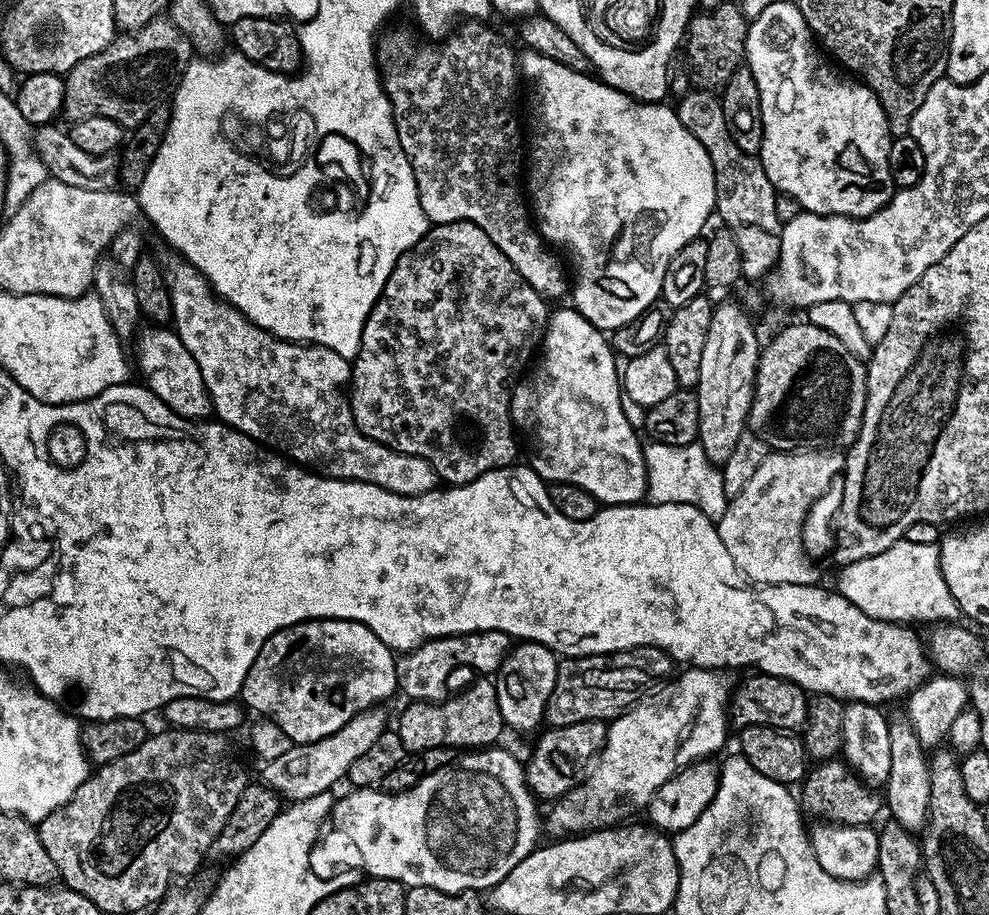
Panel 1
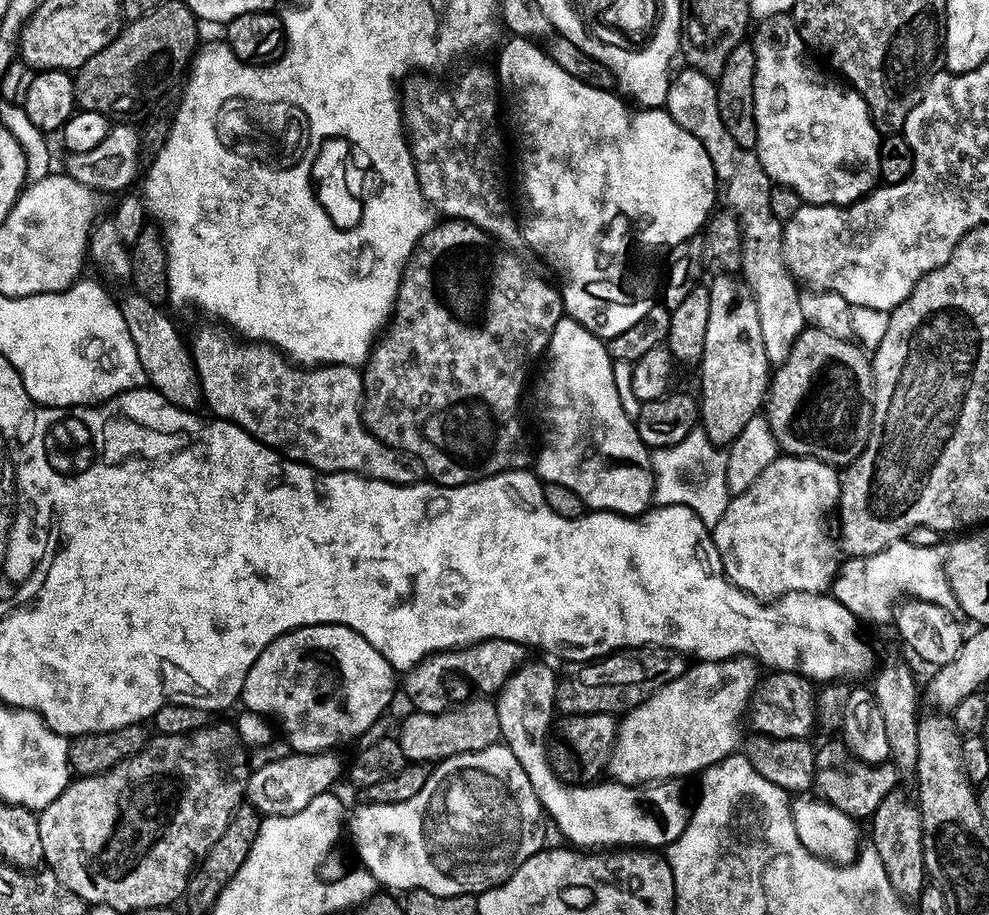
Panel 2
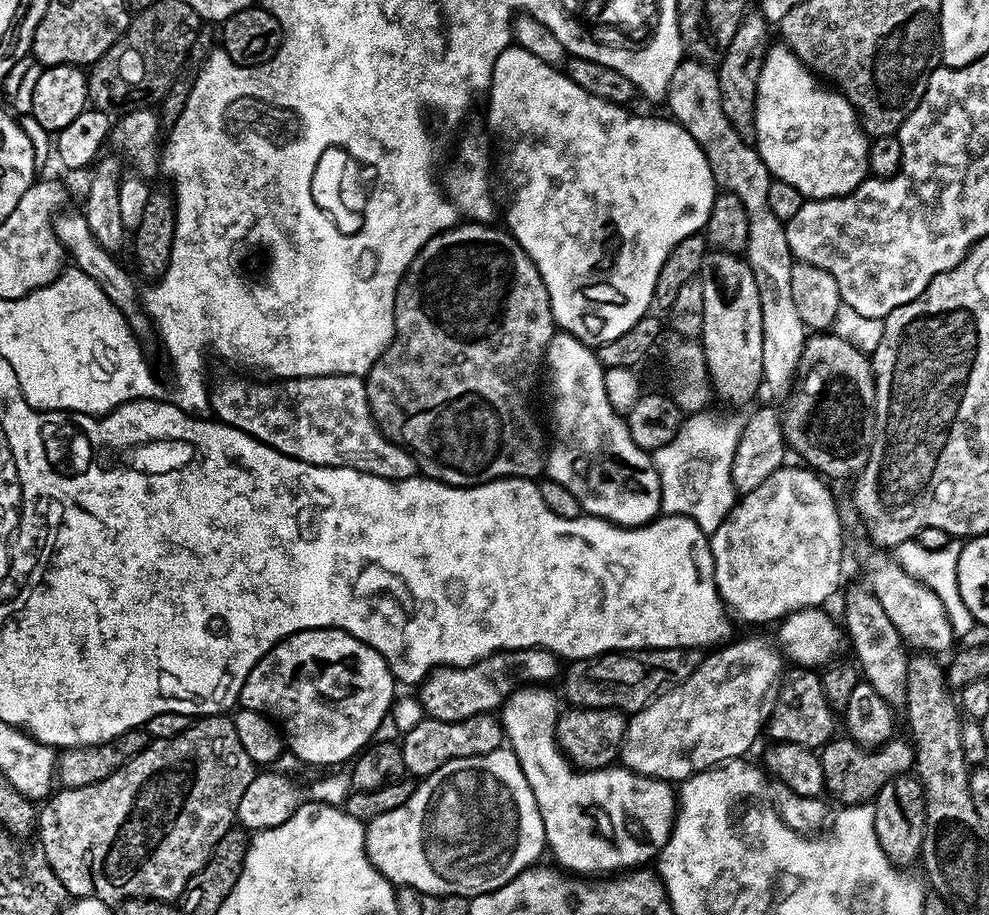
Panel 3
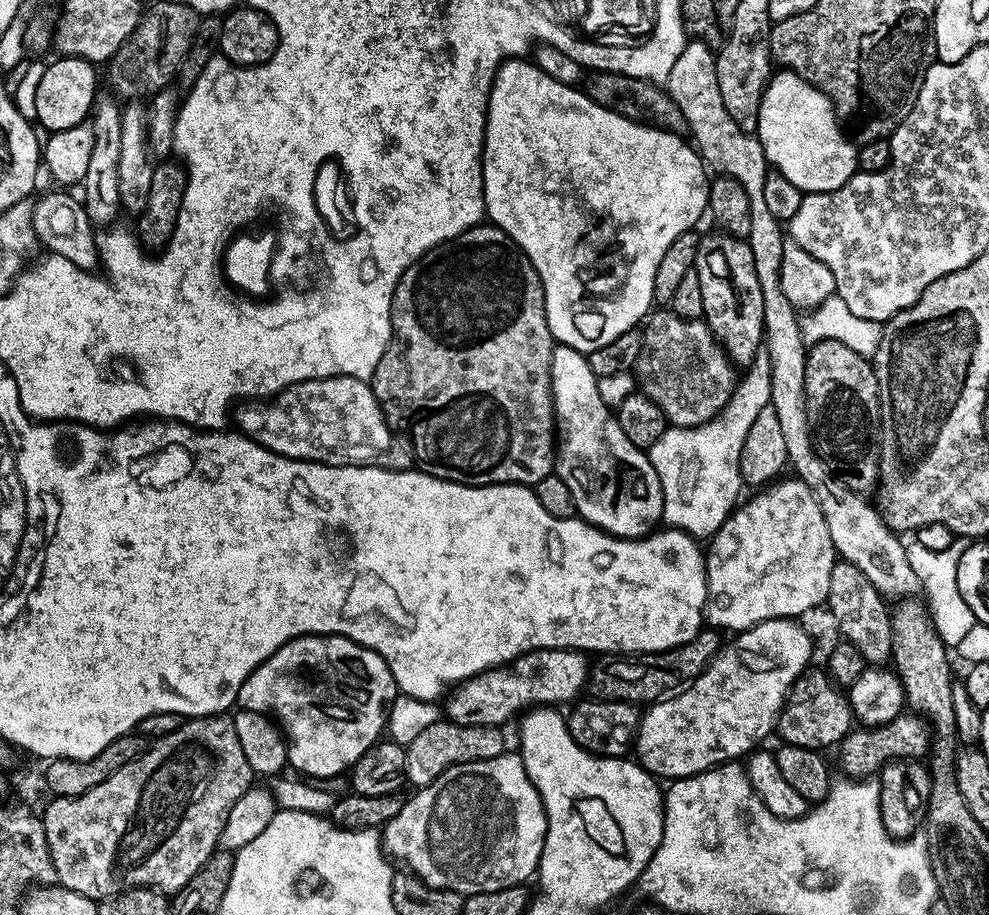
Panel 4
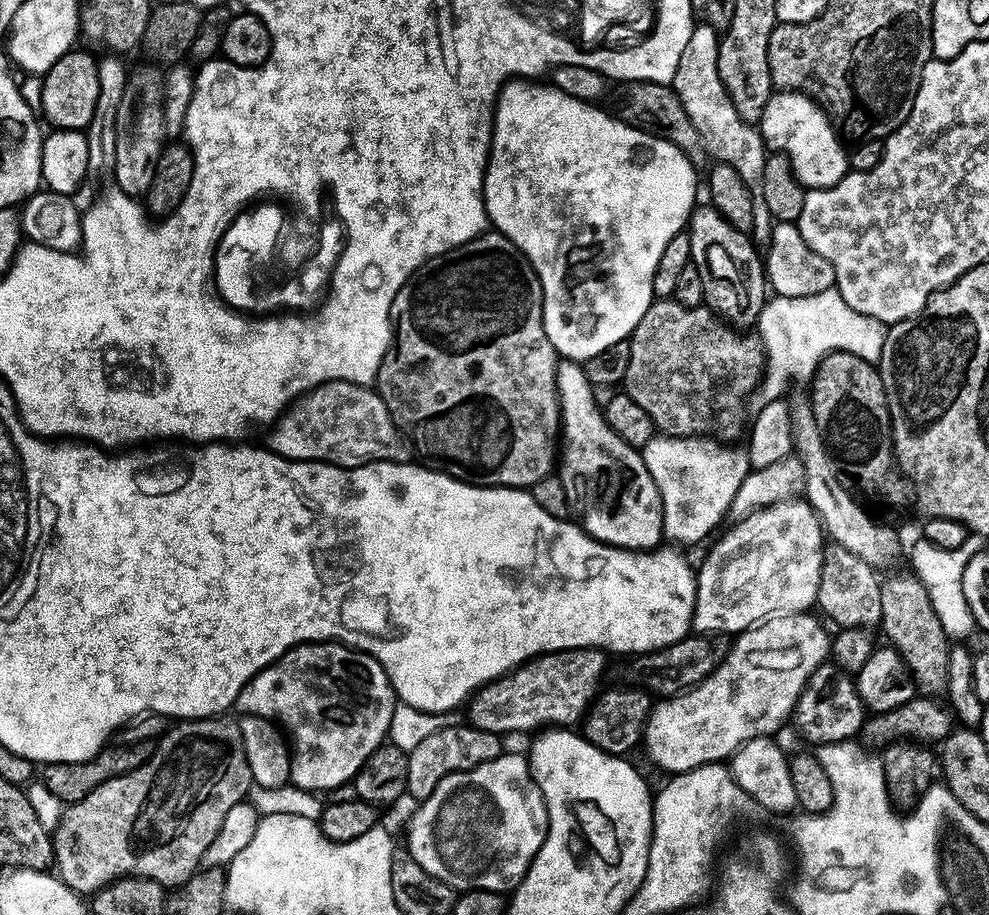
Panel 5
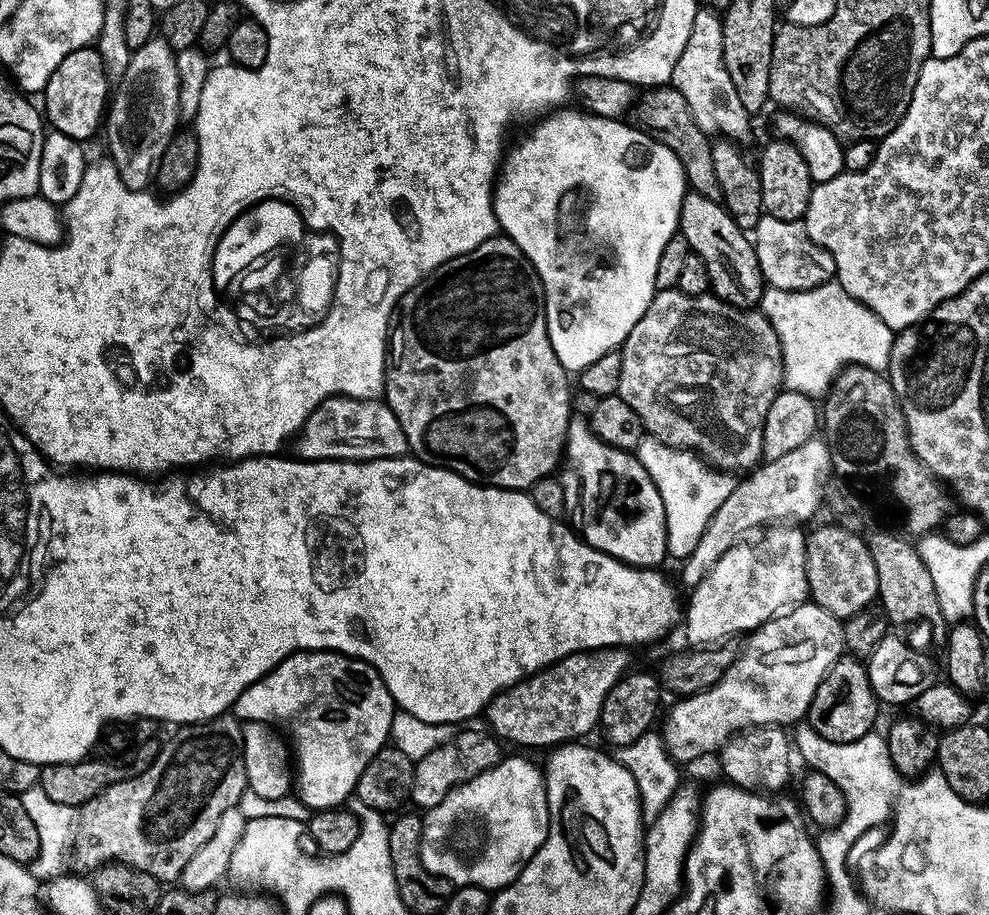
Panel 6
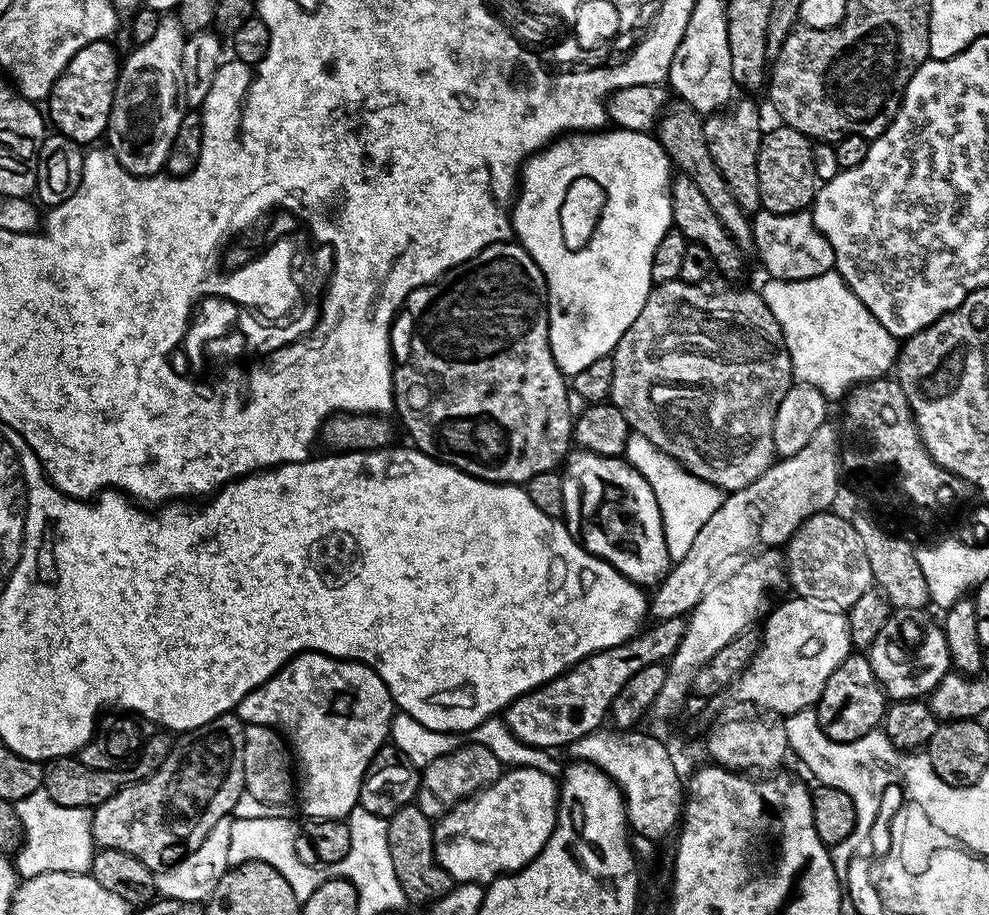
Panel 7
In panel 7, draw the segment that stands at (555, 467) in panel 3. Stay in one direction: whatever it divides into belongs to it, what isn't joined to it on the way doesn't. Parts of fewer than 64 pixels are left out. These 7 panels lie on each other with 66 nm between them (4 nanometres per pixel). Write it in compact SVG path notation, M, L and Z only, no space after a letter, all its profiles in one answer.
M576 450L571 453L567 464L562 472L563 519L569 529L578 533L578 539L585 550L602 558L626 579L641 586L652 586L663 580L670 561L664 537L664 523L660 517L658 502L654 498L654 490L650 490L650 482L646 482L646 478L642 478L642 474L638 474L638 470L627 459L618 456L599 456L593 452Z

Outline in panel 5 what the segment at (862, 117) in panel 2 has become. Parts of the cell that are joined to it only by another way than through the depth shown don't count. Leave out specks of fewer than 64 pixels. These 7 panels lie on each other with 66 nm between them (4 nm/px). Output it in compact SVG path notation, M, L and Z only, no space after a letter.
M773 91L770 102L766 102L766 110L762 110L758 127L760 137L772 152L780 152L790 158L790 166L805 189L829 188L848 175L850 156L840 145L841 137L829 113L812 99L807 92Z

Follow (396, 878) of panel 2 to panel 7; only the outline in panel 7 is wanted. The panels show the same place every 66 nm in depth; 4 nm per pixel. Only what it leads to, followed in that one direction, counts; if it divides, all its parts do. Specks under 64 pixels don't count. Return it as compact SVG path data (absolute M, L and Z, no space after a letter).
M513 768L501 771L498 779L465 800L460 800L447 814L439 817L432 826L436 861L461 884L492 883L498 876L518 872L527 866L546 846L556 825L558 784L550 774L534 768Z

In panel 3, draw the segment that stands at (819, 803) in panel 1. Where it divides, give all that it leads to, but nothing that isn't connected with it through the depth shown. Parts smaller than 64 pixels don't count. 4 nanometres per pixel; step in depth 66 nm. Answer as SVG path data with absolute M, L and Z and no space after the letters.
M840 734L819 749L818 755L824 771L825 789L829 793L832 791L844 806L875 801L878 790L882 790L890 778L911 773L916 762L915 747L908 738L893 738L875 748L865 748L851 736Z

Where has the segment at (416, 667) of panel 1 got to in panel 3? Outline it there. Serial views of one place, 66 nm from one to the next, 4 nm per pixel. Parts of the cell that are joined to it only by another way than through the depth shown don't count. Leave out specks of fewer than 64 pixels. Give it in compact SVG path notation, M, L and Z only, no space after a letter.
M516 648L513 652L496 652L485 660L464 668L441 666L432 669L418 688L418 699L427 719L460 722L499 709L508 695L525 686L544 686L561 675L562 660L545 648Z

